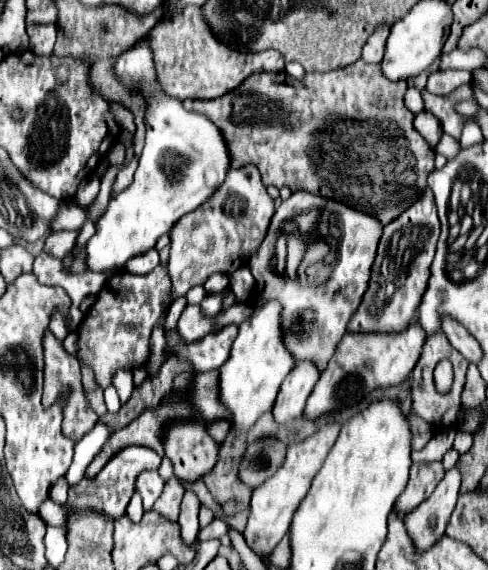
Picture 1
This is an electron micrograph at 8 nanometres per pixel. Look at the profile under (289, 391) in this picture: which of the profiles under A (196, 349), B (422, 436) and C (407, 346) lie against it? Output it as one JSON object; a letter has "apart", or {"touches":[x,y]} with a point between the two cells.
{"A":"apart","B":"apart","C":{"touches":[309,393]}}

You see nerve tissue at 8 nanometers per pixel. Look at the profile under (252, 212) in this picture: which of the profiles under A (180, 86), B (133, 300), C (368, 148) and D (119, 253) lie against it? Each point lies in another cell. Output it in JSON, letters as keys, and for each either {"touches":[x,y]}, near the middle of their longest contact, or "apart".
{"A":"apart","B":{"touches":[172,281]},"C":{"touches":[257,170]},"D":{"touches":[201,203]}}

